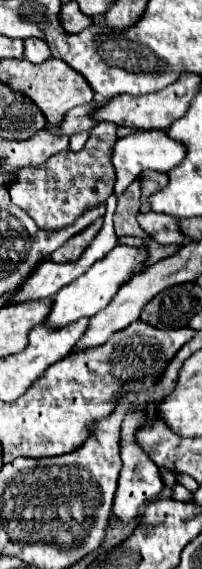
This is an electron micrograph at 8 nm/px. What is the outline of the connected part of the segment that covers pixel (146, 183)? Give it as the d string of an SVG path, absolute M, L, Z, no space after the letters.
M142 172L138 176L138 182L140 182L140 190L142 190L140 212L150 212L152 208L148 208L148 196L152 192L160 192L160 188L166 188L168 186L168 176L160 174L160 172Z

